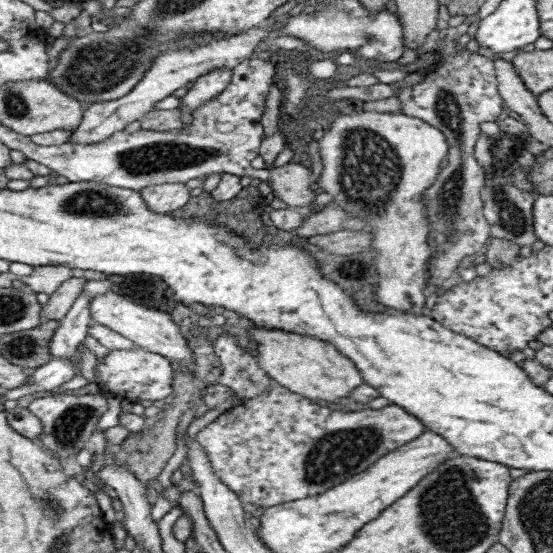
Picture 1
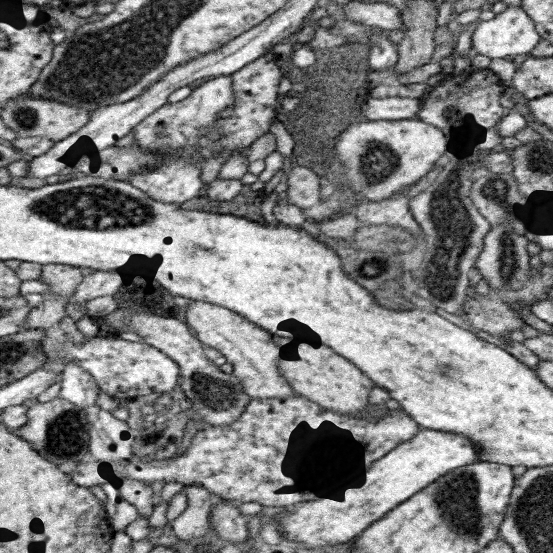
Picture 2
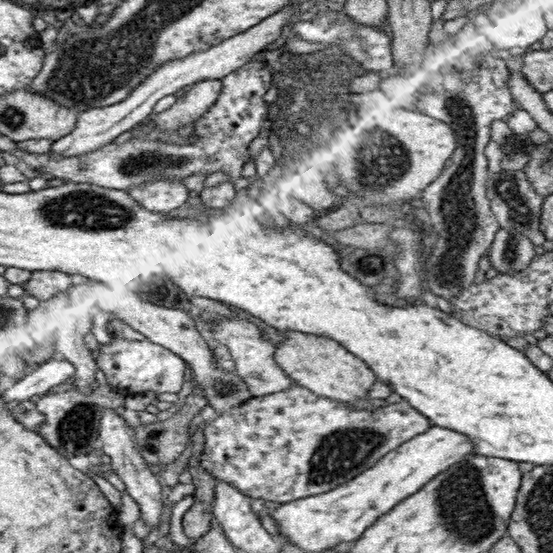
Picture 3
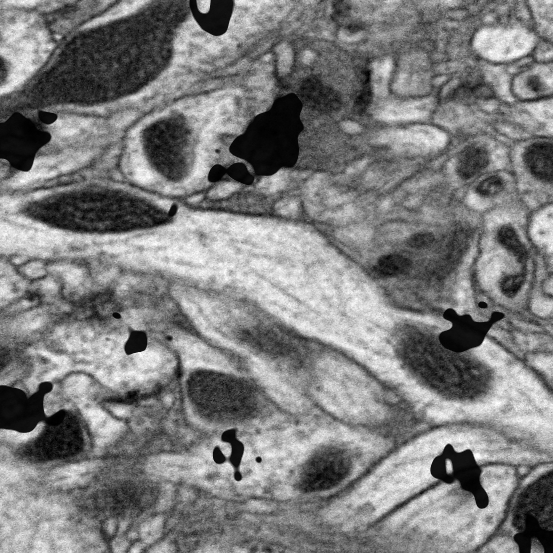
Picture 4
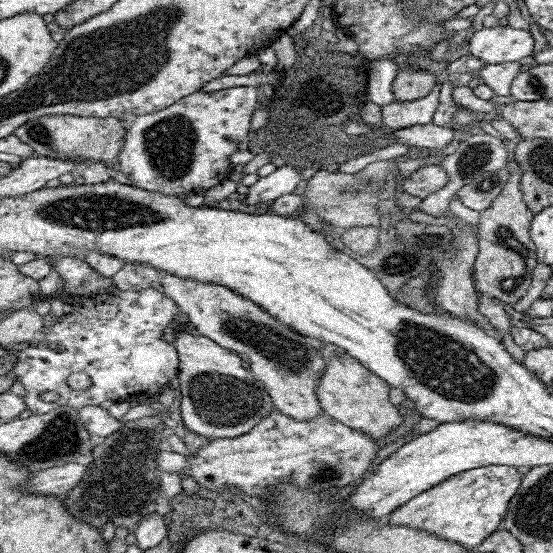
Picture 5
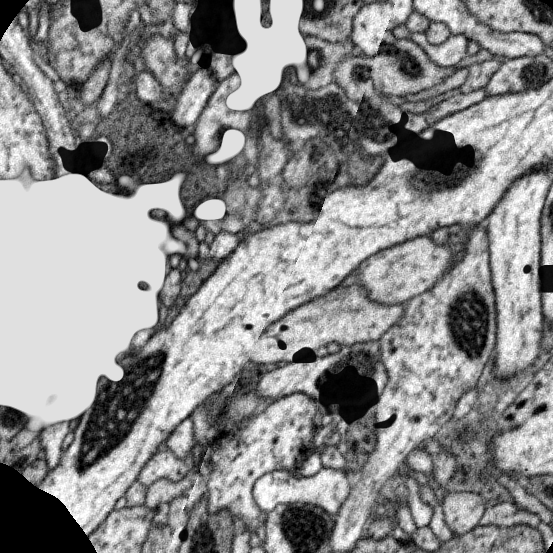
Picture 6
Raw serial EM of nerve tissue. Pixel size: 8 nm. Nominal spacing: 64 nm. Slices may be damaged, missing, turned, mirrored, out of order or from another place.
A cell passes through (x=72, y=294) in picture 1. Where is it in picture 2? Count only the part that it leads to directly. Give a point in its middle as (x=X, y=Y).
(x=47, y=315)

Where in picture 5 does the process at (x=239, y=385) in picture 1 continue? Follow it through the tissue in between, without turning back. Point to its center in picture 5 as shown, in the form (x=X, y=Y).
(x=290, y=368)

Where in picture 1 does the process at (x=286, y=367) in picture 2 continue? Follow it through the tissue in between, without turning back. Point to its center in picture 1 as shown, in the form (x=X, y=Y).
(x=309, y=367)

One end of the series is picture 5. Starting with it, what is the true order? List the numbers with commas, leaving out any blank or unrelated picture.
5, 4, 6, 2, 3, 1

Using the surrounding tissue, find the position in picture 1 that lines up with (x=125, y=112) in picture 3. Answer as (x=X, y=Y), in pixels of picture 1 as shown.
(x=133, y=107)

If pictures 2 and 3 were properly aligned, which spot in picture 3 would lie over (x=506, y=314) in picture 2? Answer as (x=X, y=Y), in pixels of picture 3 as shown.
(x=514, y=309)

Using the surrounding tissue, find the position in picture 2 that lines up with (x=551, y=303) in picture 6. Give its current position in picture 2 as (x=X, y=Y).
(x=386, y=526)

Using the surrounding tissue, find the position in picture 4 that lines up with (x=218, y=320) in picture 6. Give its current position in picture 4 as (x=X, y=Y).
(x=222, y=247)

